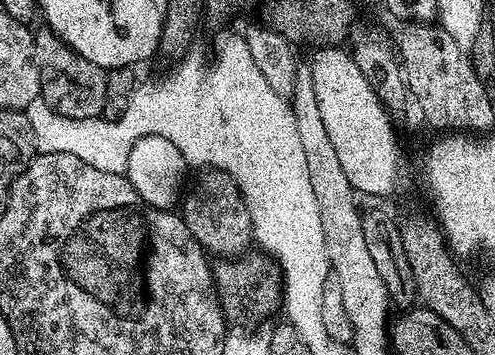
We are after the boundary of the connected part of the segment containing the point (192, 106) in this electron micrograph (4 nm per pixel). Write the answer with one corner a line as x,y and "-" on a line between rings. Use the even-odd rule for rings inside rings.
240,34
219,36
217,47
217,59
210,63
205,60
203,52
193,49
174,66
177,67
174,71
167,72
162,79
153,79
150,83
138,82
123,117
115,120
104,117
68,119
55,113
55,109
48,107
39,97
27,108
33,141
38,152
71,153
71,157
79,157
79,161
87,161
87,165
95,165
95,169
103,173
125,175
132,146
148,135
158,135
171,141
179,149
186,164
193,166
194,163
197,169
226,171
235,181
235,185
239,185
241,196
245,198
253,222
254,240
258,244
261,242
266,247
262,248
274,260
283,264
281,307
285,311
284,318
292,327
301,327
301,335
309,339
309,327
321,327
323,324
323,285
331,274
331,268
325,252
323,225
319,225
319,205
315,201
314,191
311,190
311,177
307,177
307,160
303,158
299,129
295,129
293,108
286,96
275,93
275,89
267,85
267,77
259,73
259,65
255,65
251,49
247,49
-
253,165
259,165
257,173
269,173
269,167
263,165
281,165
281,193
277,197
259,195
267,193
267,183
253,185

